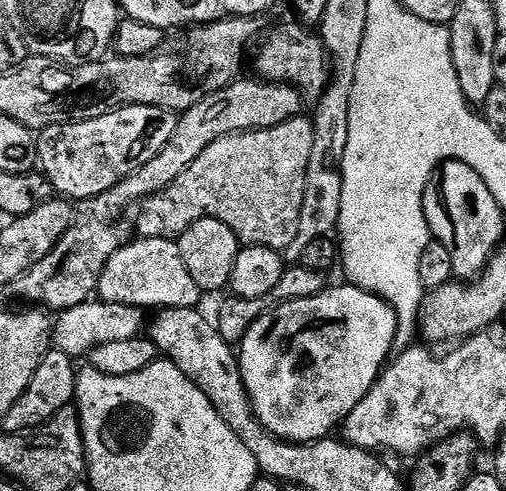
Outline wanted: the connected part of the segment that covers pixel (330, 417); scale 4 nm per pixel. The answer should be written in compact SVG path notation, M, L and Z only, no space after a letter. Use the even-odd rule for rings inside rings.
M345 284L346 286L338 286L333 290L333 288L327 288L322 291L321 294L312 296L308 300L292 300L291 302L284 302L278 305L275 305L273 308L266 311L266 313L260 315L256 320L256 324L252 324L252 328L248 328L248 332L244 336L244 340L240 344L240 365L242 367L242 379L246 385L246 391L250 397L250 402L254 406L254 415L260 420L260 424L264 429L266 429L269 434L275 434L277 438L283 438L286 442L320 442L323 438L333 435L335 432L334 425L345 423L347 416L352 412L352 408L356 408L356 404L360 404L360 400L364 400L364 396L371 390L374 386L374 383L377 382L379 374L382 373L384 367L387 365L388 359L391 357L392 351L394 349L394 337L398 331L398 317L393 308L391 308L385 300L382 298L377 298L374 294L369 294L367 290L362 290L359 286L353 284Z

